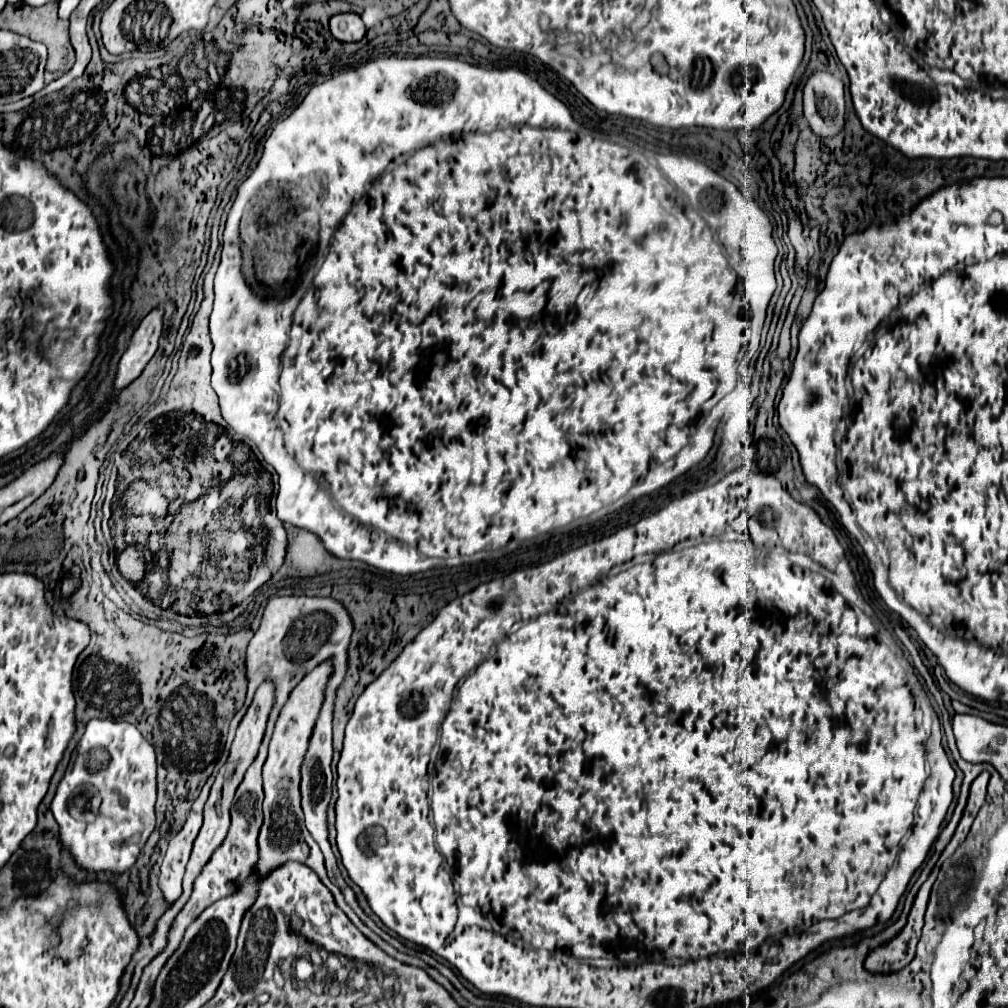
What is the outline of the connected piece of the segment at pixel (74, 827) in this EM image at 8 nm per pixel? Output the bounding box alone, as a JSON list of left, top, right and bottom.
[52,718,156,872]

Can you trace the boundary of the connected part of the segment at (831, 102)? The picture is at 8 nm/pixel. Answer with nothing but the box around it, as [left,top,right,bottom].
[804,70,844,136]

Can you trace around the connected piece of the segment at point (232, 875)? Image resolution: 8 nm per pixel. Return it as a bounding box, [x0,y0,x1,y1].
[136,742,268,998]

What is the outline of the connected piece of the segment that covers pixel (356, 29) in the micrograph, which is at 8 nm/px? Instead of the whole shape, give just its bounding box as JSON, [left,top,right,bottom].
[330,14,366,42]

